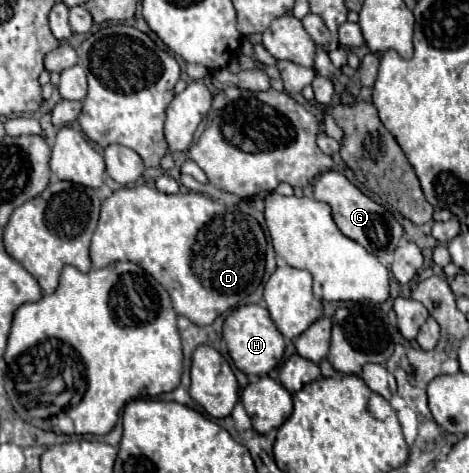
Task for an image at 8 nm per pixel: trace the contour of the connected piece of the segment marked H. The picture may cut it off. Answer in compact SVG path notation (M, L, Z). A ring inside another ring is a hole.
M248 304L236 308L224 322L222 336L228 344L228 352L232 362L238 370L242 370L248 376L264 376L272 368L278 366L278 362L284 356L284 336L278 332L276 324L270 318L270 312L262 304Z

